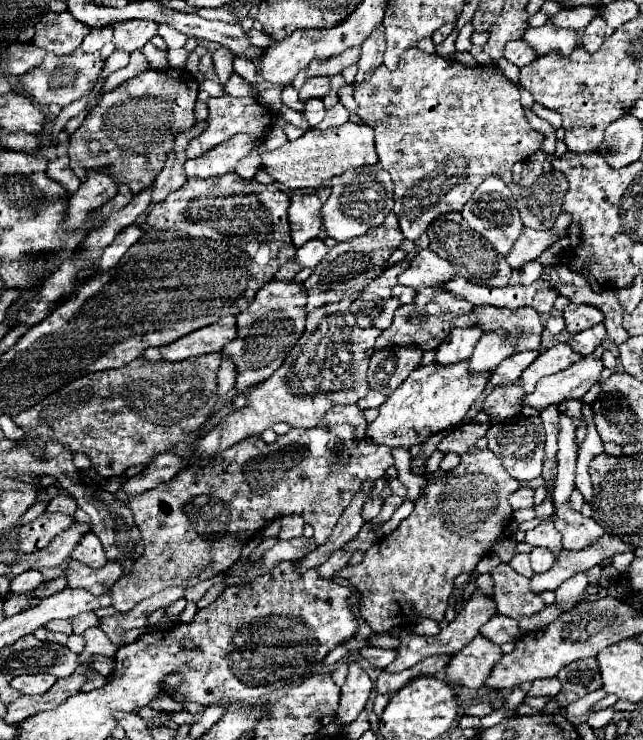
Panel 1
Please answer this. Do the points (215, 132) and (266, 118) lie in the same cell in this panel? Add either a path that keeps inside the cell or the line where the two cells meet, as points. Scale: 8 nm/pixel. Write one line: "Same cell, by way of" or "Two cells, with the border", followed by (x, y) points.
Same cell, by way of (220, 124), (244, 128)

